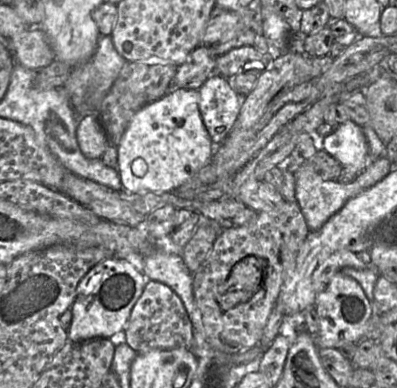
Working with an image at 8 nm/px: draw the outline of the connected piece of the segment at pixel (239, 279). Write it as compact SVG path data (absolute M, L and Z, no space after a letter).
M247 256L233 266L228 278L221 282L225 293L247 298L257 289L263 275L265 261Z

